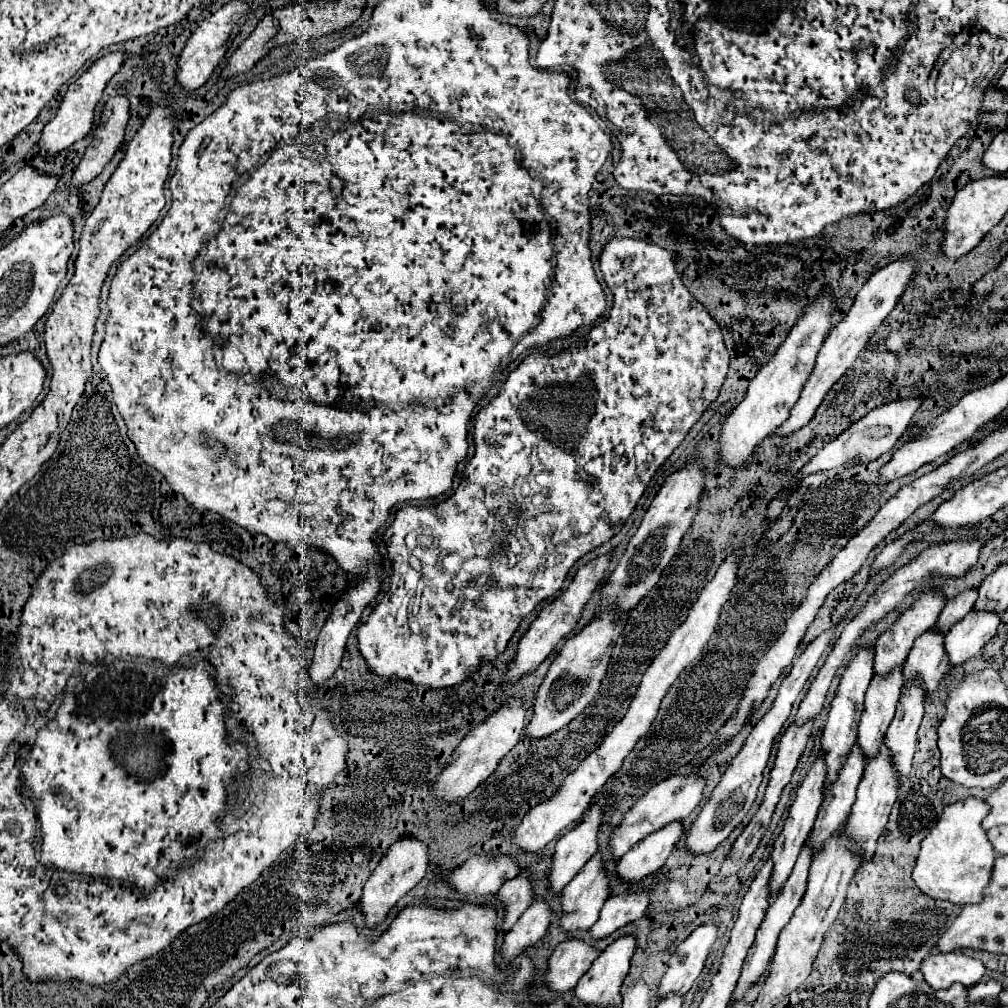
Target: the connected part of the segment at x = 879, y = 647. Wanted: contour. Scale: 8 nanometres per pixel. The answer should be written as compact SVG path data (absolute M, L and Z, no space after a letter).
M921 593L919 599L877 639L875 643L875 663L873 663L873 673L875 675L881 675L881 677L887 677L893 673L893 669L901 667L903 661L907 659L909 651L913 649L913 643L917 637L921 637L933 623L935 623L935 617L939 617L941 609L943 609L945 601L943 597L939 597L939 593Z

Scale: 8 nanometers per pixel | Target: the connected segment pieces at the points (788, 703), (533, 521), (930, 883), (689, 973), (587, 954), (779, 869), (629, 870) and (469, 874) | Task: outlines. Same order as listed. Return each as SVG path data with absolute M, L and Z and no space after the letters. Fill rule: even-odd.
M829 629L825 633L821 633L817 639L813 639L807 649L801 653L801 657L793 663L789 675L783 679L781 687L779 687L779 693L777 693L777 699L773 701L771 709L767 711L767 715L753 727L753 731L749 733L749 737L745 739L741 751L737 753L737 757L731 761L729 769L723 773L719 785L713 789L711 793L711 799L705 803L705 807L701 809L699 817L695 819L695 823L691 825L689 833L687 833L687 847L695 853L709 853L711 849L715 849L721 841L727 839L727 835L745 819L745 815L749 813L753 801L755 801L755 795L757 795L757 789L761 785L761 779L763 779L763 769L767 767L767 761L769 761L769 755L771 755L771 749L773 749L773 741L775 737L779 735L781 727L785 725L787 717L791 715L791 709L793 709L793 703L797 701L797 695L799 691L803 689L805 681L809 679L811 671L815 669L819 657L823 655L823 651L827 649L827 645L833 641L835 637L835 629Z
M611 239L599 257L599 263L601 263L601 271L605 275L605 283L615 293L615 301L613 301L613 307L609 311L609 317L605 321L601 321L599 325L595 325L587 333L587 337L583 339L583 345L579 349L575 345L575 347L569 347L569 351L565 351L563 355L555 355L555 357L549 357L543 353L531 353L529 357L525 357L523 363L509 373L499 395L487 407L483 407L477 413L477 417L475 417L475 457L465 467L463 479L461 479L457 491L449 499L436 505L426 507L408 505L399 509L392 525L384 532L387 547L391 551L391 563L393 563L391 585L389 585L385 597L379 601L377 609L373 609L369 621L359 627L359 635L357 635L361 655L365 657L369 669L373 673L377 673L381 677L409 679L413 683L441 689L441 687L451 687L451 685L465 681L467 677L471 677L473 671L477 671L477 667L491 663L499 653L505 651L505 647L507 647L509 639L513 637L513 633L517 631L519 623L543 599L551 597L555 591L561 589L565 575L579 561L579 557L583 557L593 547L599 547L601 543L609 541L615 533L619 533L621 527L617 527L617 525L621 525L631 515L631 511L635 509L639 497L643 495L643 491L645 491L647 483L651 481L651 477L655 475L655 471L679 447L679 443L683 441L687 431L703 415L703 411L709 407L709 403L713 403L717 399L719 389L723 385L723 379L727 375L729 353L727 353L727 347L723 343L723 335L721 335L719 325L711 319L707 309L699 301L695 301L695 297L691 297L691 293L687 291L687 287L679 279L671 253L667 253L665 249L659 249L657 245L647 245L645 241L637 241L637 239ZM407 535L415 535L417 545L413 551L409 551L409 547L407 547L407 541L405 541ZM411 555L415 555L421 561L421 579L425 583L423 593L421 593L421 607L419 607L419 625L421 625L419 635L413 633L407 625L399 627L395 623L397 621L397 609L401 607L405 595L413 595L413 579L419 579L419 573L409 565ZM471 561L475 561L475 565L479 565L479 569L487 569L487 573L479 573L479 577L475 577L475 573L471 573Z
M967 797L943 809L937 825L923 839L917 865L913 869L913 879L925 895L933 899L947 899L957 905L979 903L983 899L983 891L991 881L997 857L991 841L987 839L987 831L981 827L981 821L989 815L989 811L991 807L987 799L979 797Z
M709 921L705 925L699 925L671 955L669 959L669 969L661 979L657 997L663 997L667 991L677 991L677 993L687 993L695 979L701 975L705 959L717 939L719 931L719 921Z
M581 939L559 943L549 959L549 975L545 977L547 985L557 993L573 989L597 957L599 949Z
M819 757L815 759L811 771L807 773L807 777L803 779L801 787L797 789L797 797L789 809L789 817L785 821L785 827L781 831L781 835L777 837L775 845L773 845L773 853L771 853L771 859L773 859L773 871L771 871L771 877L769 877L769 903L775 901L775 897L779 895L779 891L783 889L787 877L791 875L793 871L793 865L799 857L799 851L809 835L809 831L813 829L813 823L815 823L815 817L817 817L817 811L819 811L819 805L823 801L823 795L821 795L821 787L823 787L823 761L819 761Z
M671 821L663 829L635 843L619 861L617 873L625 881L639 881L655 873L671 855L675 843L683 835L683 821Z
M473 855L453 871L449 883L465 895L487 895L497 893L519 871L515 855Z

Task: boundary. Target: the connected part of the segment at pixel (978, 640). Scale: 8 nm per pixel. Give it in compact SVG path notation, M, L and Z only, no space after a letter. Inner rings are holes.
M967 613L955 629L945 635L945 651L949 655L951 667L961 667L969 659L981 653L985 643L995 635L999 625L999 615L993 613Z

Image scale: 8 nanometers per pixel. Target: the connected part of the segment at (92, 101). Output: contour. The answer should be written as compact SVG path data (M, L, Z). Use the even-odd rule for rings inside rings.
M117 51L117 53L107 53L107 55L103 55L103 57L97 59L79 79L75 79L75 81L67 87L67 93L65 93L61 105L59 105L57 115L45 125L45 129L43 129L43 133L41 133L41 139L39 139L41 149L43 149L49 157L53 157L55 153L67 149L71 143L83 139L83 137L91 131L91 127L93 127L93 123L95 123L95 109L97 109L97 105L99 105L99 101L101 101L101 97L103 97L103 91L105 91L107 83L111 81L111 77L123 67L127 55L129 55L127 51Z

